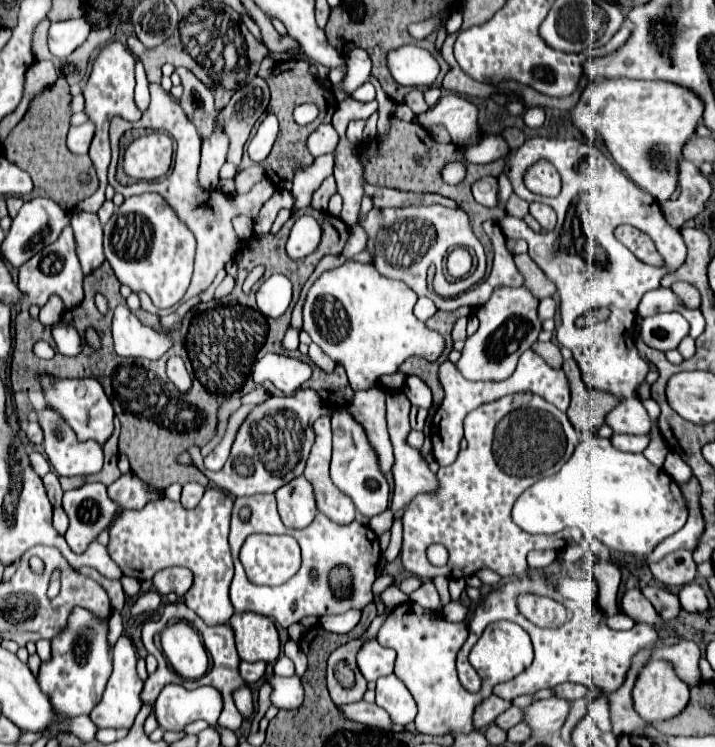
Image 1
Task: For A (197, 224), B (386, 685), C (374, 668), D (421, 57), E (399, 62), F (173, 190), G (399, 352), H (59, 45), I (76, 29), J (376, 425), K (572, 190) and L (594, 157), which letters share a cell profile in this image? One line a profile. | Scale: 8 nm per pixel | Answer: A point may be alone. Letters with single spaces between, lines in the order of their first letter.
A F
B
C
D E
G
H I
J
K L

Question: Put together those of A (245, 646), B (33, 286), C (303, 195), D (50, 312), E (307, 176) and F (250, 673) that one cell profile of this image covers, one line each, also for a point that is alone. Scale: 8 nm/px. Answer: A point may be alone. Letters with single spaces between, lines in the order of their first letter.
A
B
C E
D
F

